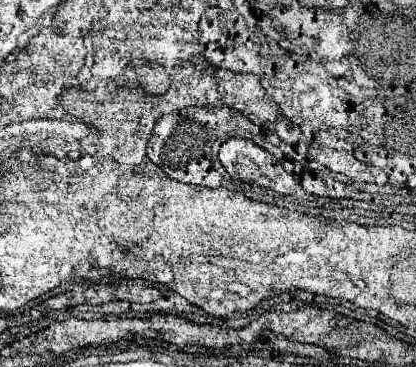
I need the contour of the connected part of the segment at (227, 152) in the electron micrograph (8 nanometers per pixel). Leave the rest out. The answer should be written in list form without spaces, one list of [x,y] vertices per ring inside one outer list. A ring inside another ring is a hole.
[[[241,137],[227,139],[219,149],[219,161],[227,169],[227,173],[231,175],[233,181],[255,183],[269,191],[295,191],[295,183],[299,183],[291,173],[287,173],[283,169],[283,165],[269,151],[261,149],[259,145],[255,145],[249,139],[241,139]]]

